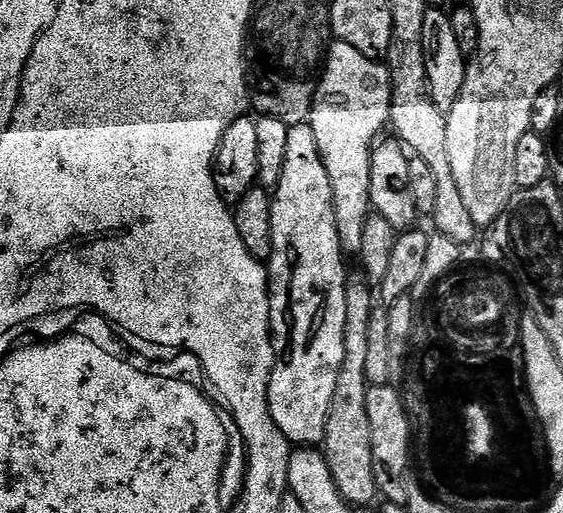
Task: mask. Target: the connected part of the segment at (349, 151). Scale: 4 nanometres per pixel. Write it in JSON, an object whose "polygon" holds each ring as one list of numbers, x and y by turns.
{"polygon":[[332,42,325,55,315,100,311,102,309,122,317,137,317,149,325,165,325,173,329,173,337,233,348,256,358,256,365,221,373,211,369,193,371,152,384,134,382,131,388,130,390,121,391,72,380,60,357,53,353,45]]}

